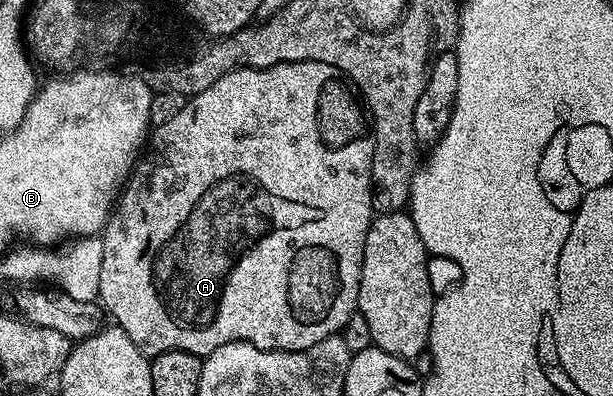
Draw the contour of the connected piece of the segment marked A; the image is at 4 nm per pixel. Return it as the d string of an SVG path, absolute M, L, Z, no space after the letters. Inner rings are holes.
M300 60L276 64L270 68L231 70L223 74L219 82L207 86L203 94L188 97L183 110L179 110L171 122L156 125L155 131L148 137L147 151L138 159L113 211L105 221L101 236L103 266L99 266L97 291L97 300L111 317L112 323L125 331L127 338L139 346L144 356L152 358L167 350L183 350L204 358L219 350L219 346L240 340L263 350L298 352L315 346L315 342L323 342L323 338L340 333L347 318L357 311L363 250L367 242L367 230L375 215L371 174L373 154L367 154L373 150L315 150L313 138L317 136L317 112L333 112L335 118L337 112L341 112L345 118L347 110L347 118L353 118L354 102L355 106L363 106L353 85L335 66L327 66L327 62ZM305 122L313 122L315 128L311 130L309 124L305 128Z

